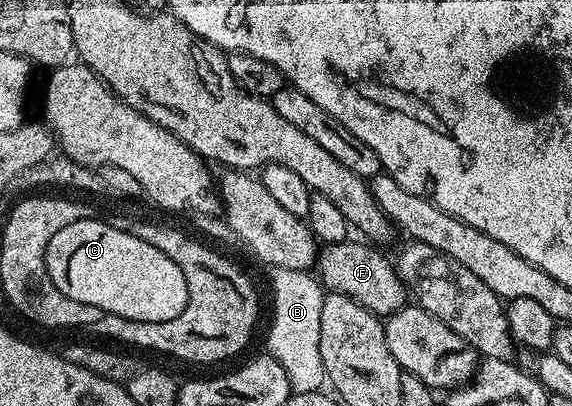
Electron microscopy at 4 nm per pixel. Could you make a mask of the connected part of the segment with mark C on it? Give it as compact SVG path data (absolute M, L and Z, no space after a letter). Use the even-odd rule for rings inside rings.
M84 215L78 223L62 227L48 241L44 258L46 271L62 295L70 295L70 299L78 299L101 314L113 313L130 320L172 320L182 315L188 302L186 279L178 263L146 239L130 235L107 220L91 221Z

